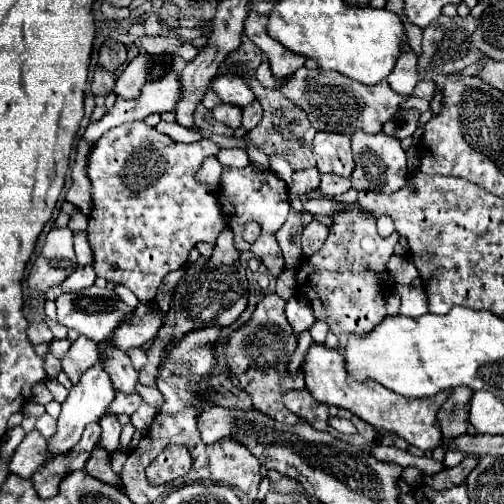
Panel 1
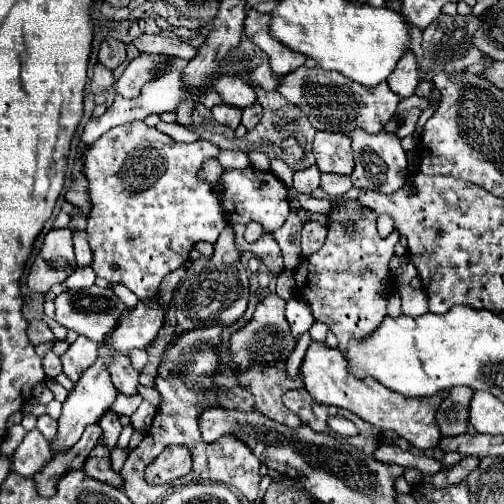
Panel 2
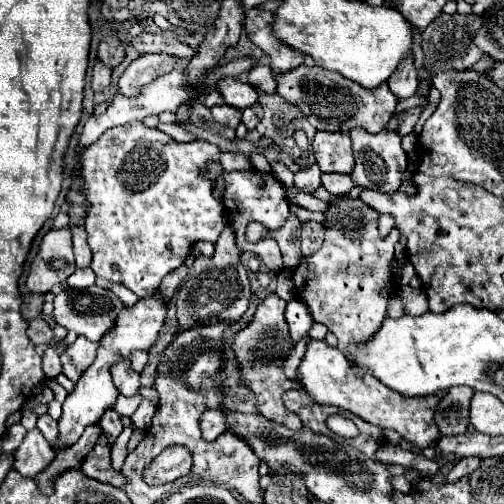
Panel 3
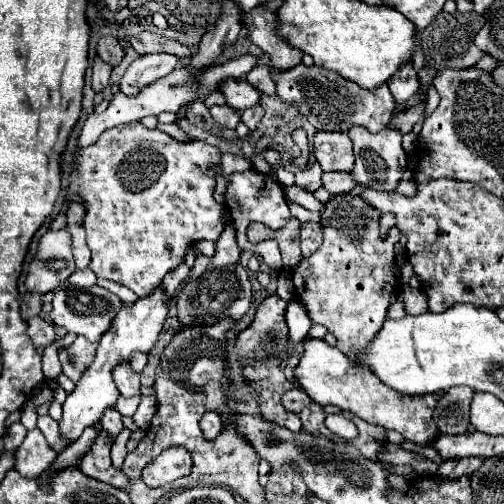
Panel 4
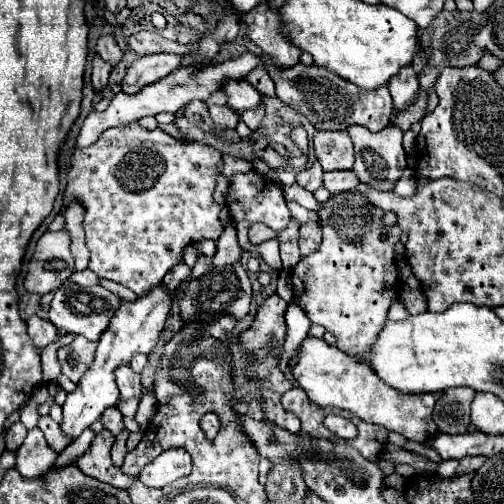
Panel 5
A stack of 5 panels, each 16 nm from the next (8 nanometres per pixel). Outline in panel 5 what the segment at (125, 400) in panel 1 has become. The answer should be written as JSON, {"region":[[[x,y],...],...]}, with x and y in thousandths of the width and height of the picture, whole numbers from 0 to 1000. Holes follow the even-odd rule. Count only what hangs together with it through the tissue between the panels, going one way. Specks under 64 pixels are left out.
{"region":[[[262,790],[262,794],[234,794],[234,810],[238,810],[238,817],[246,821],[246,825],[254,825],[254,829],[266,829],[266,821],[270,821],[270,813],[274,813],[274,790]]]}

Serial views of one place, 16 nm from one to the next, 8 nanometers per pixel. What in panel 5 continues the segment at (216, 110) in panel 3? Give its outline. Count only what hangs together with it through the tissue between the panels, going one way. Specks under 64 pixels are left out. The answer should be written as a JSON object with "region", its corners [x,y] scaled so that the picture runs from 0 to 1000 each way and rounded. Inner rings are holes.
{"region":[[[417,210],[413,222],[417,222],[417,234],[425,238],[425,246],[437,254],[464,254],[476,238],[472,222],[464,222],[460,214],[448,214],[448,210]]]}

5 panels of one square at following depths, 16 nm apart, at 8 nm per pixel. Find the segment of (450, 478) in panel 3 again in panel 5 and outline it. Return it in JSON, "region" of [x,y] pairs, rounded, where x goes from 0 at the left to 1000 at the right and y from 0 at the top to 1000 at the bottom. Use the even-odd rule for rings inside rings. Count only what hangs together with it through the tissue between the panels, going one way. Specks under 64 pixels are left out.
{"region":[[[964,905],[917,909],[917,913],[913,913],[913,925],[909,925],[909,933],[905,933],[905,940],[929,940],[929,937],[944,937],[952,925],[960,925],[960,917],[964,917],[964,913],[968,913]]]}

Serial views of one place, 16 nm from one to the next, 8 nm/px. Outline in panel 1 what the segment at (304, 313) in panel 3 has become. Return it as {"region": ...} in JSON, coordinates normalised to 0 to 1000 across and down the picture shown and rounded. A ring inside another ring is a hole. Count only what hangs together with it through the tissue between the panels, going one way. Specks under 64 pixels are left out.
{"region":[[[583,583],[567,599],[567,631],[579,643],[579,655],[587,659],[587,667],[595,667],[603,655],[615,655],[615,647],[627,639],[619,611],[599,583]]]}

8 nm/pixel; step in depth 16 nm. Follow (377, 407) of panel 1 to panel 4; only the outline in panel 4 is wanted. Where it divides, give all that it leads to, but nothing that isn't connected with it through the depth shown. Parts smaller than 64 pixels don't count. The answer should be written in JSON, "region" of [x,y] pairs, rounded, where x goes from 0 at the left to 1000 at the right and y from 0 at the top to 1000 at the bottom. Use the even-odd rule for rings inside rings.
{"region":[[[607,671],[603,675],[603,698],[595,706],[591,726],[583,730],[583,746],[591,762],[607,774],[619,798],[635,806],[667,806],[675,813],[694,813],[710,829],[762,845],[766,853],[794,857],[806,873],[845,885],[865,861],[869,849],[857,833],[861,817],[861,782],[845,786],[806,786],[778,770],[770,770],[750,746],[738,746],[738,738],[675,698],[667,687],[651,687],[643,675],[631,671]]]}

